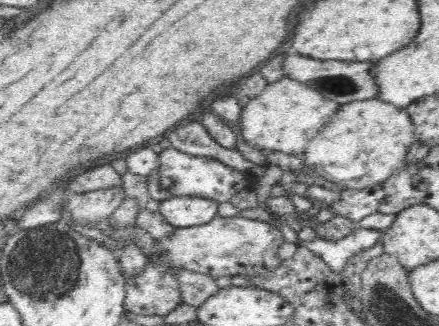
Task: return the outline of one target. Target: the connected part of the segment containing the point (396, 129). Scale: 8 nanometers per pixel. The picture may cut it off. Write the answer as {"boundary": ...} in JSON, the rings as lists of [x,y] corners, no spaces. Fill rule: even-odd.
{"boundary":[[[378,98],[354,101],[346,106],[342,106],[336,116],[332,117],[332,122],[327,122],[320,128],[320,132],[316,134],[310,142],[306,145],[304,152],[302,153],[305,166],[314,170],[316,175],[324,174],[324,164],[346,164],[346,160],[350,158],[350,152],[366,152],[368,154],[368,172],[366,176],[362,178],[354,178],[354,180],[346,180],[346,182],[340,182],[340,185],[346,184],[344,189],[348,190],[366,190],[372,188],[372,186],[379,185],[381,182],[388,180],[399,168],[405,167],[406,156],[408,149],[415,141],[414,123],[406,107],[396,107],[389,102],[384,102]]]}

